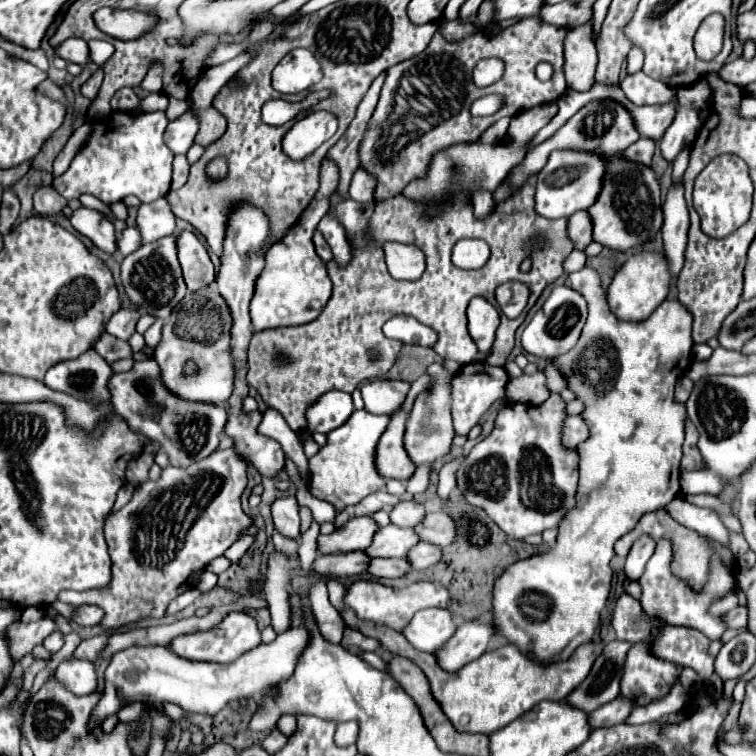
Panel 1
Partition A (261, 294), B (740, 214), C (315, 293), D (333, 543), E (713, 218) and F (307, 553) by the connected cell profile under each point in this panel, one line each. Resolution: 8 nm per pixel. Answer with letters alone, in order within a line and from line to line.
A C
B E
D
F

